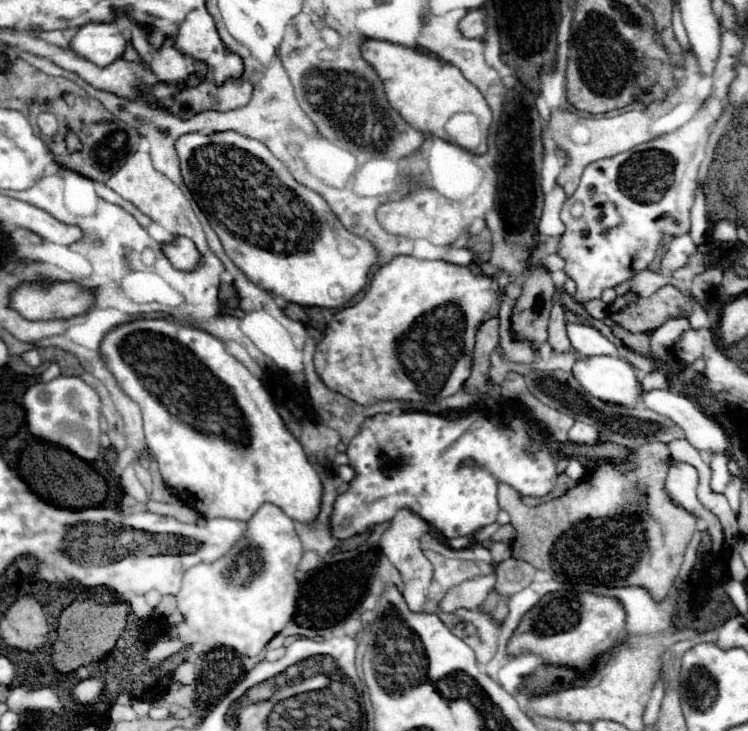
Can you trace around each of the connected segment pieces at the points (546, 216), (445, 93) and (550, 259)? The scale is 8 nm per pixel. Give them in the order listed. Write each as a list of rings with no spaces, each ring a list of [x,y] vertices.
[[[555,184],[553,190],[545,196],[545,206],[543,206],[543,216],[539,222],[539,232],[543,236],[559,236],[565,232],[565,224],[559,218],[561,206],[559,202],[563,202],[561,198],[561,186]]]
[[[367,38],[361,44],[361,56],[365,62],[369,62],[369,66],[373,66],[373,70],[377,70],[377,76],[385,86],[387,102],[413,128],[447,140],[445,122],[457,112],[471,112],[479,118],[483,128],[489,128],[491,110],[485,104],[483,96],[473,84],[463,78],[463,74],[453,64],[445,62],[443,58],[417,48],[407,48],[375,38]]]
[[[551,254],[551,256],[547,256],[545,260],[541,260],[541,264],[543,264],[549,272],[555,272],[555,270],[563,270],[565,260],[563,260],[559,254]]]

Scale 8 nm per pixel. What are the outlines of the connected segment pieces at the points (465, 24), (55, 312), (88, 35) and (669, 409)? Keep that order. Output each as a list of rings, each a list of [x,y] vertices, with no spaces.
[[[471,10],[471,12],[467,12],[465,18],[459,22],[461,34],[465,34],[465,38],[481,38],[485,34],[483,18],[485,18],[483,10]]]
[[[55,282],[49,288],[41,284],[23,284],[11,296],[11,306],[27,320],[69,318],[83,314],[93,304],[93,296],[77,284]]]
[[[115,22],[111,24],[85,24],[71,40],[71,50],[81,54],[95,66],[109,66],[125,50],[125,40]]]
[[[653,390],[641,394],[643,404],[683,428],[685,438],[697,448],[707,452],[725,452],[729,448],[729,438],[723,428],[707,418],[693,398],[677,390]]]

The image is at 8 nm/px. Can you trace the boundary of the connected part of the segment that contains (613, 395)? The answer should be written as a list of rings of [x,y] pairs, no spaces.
[[[589,356],[585,360],[579,360],[573,366],[573,376],[579,380],[579,384],[593,394],[599,400],[605,402],[613,402],[621,408],[635,408],[639,402],[639,394],[641,394],[641,378],[639,378],[639,370],[629,364],[625,358],[615,358],[615,356]]]

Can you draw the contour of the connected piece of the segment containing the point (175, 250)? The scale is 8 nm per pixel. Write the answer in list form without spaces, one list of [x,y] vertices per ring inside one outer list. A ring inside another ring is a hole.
[[[179,236],[175,242],[165,244],[163,252],[171,260],[171,264],[179,270],[189,272],[189,270],[197,270],[197,266],[201,266],[201,252],[189,238]]]

